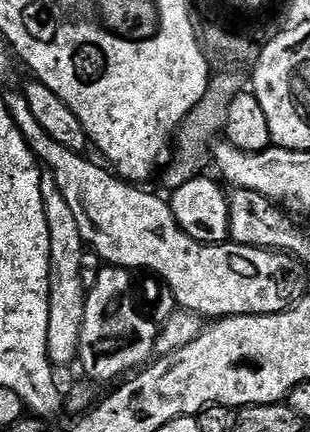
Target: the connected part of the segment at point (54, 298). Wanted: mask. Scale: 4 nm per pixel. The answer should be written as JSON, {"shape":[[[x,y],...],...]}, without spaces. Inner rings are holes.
{"shape":[[[47,170],[41,174],[41,193],[44,213],[47,214],[48,232],[51,234],[51,262],[49,263],[49,317],[47,318],[47,350],[54,366],[69,364],[78,359],[81,335],[85,321],[87,289],[82,278],[82,254],[85,243],[79,234],[75,214],[59,191],[55,176]]]}

